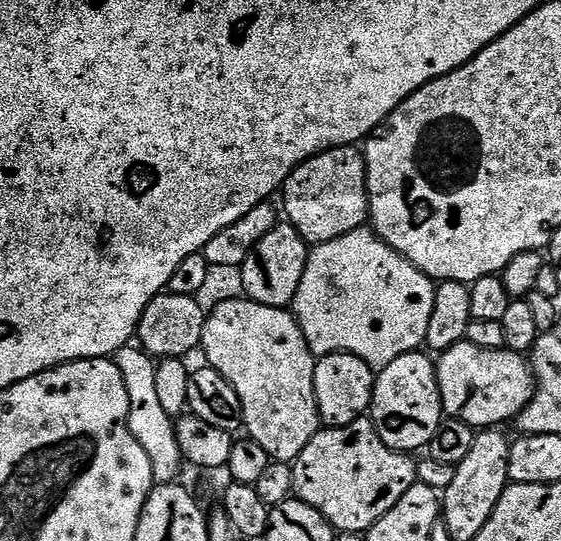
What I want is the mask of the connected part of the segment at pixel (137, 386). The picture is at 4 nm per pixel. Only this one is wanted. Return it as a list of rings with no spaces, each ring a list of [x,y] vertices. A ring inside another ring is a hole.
[[[131,344],[115,350],[112,361],[116,368],[120,368],[120,376],[124,376],[124,388],[128,388],[128,428],[136,444],[140,444],[140,448],[144,448],[144,453],[148,455],[155,483],[159,486],[177,483],[178,473],[184,467],[184,459],[174,432],[175,419],[168,412],[164,412],[164,407],[160,405],[160,392],[156,392],[158,368],[155,359],[141,346]]]

